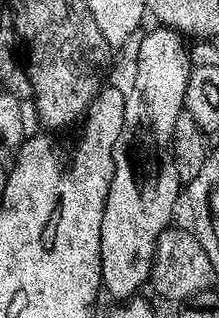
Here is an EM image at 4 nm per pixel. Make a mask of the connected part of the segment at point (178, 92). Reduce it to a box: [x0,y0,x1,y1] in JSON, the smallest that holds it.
[100,27,190,299]

